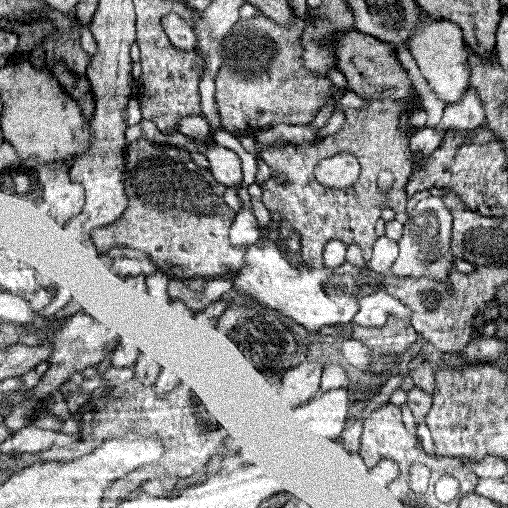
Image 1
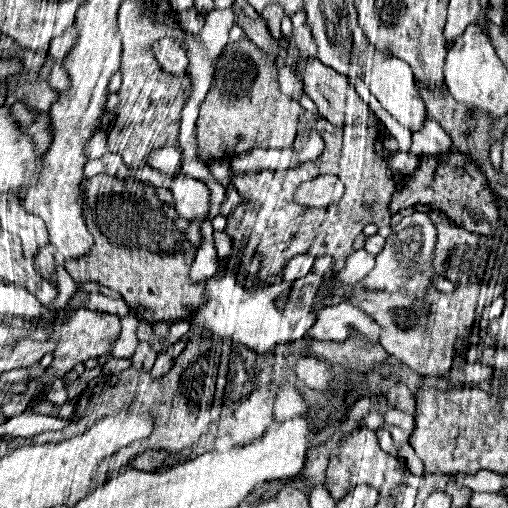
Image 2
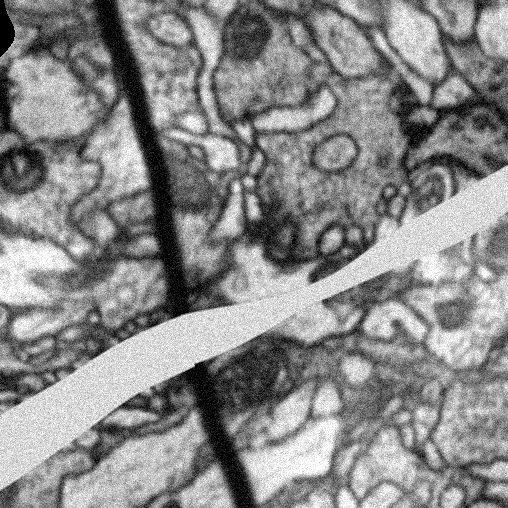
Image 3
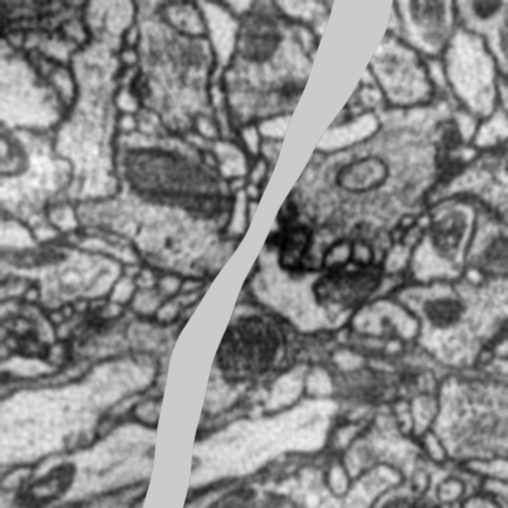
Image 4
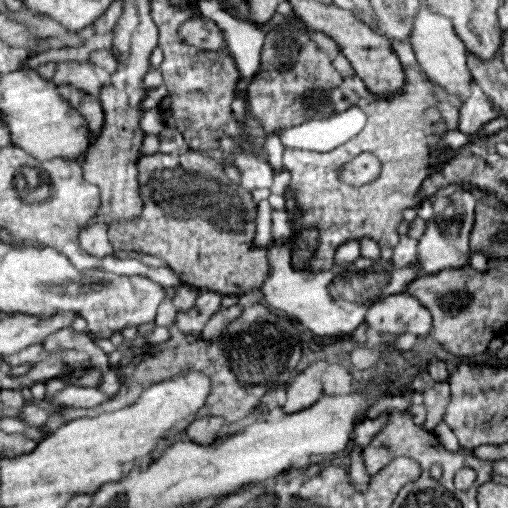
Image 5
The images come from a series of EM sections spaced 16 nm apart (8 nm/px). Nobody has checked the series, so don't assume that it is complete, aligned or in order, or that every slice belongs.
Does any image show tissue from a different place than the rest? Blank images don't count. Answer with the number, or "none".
none

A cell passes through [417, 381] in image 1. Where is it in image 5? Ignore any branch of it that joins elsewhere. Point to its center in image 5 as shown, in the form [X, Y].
[438, 369]

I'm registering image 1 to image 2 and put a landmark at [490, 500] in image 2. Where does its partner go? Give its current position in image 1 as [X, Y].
[496, 486]

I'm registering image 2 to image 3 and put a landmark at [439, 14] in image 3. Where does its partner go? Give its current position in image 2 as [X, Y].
[410, 58]

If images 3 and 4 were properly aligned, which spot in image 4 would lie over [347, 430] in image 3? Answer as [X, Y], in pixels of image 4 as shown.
[341, 412]

